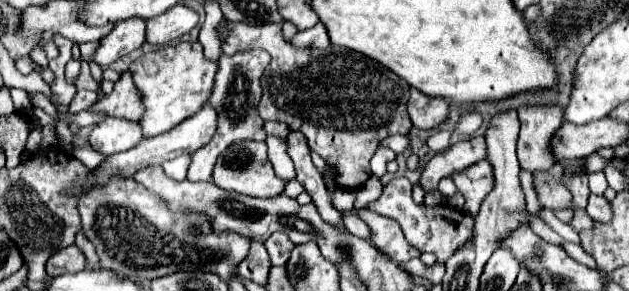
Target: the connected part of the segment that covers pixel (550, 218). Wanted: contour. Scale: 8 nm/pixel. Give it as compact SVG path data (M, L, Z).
M542 209L542 213L540 213L540 217L564 239L564 241L572 241L572 243L580 243L580 237L578 237L578 233L568 225L568 223L562 223L550 209Z

